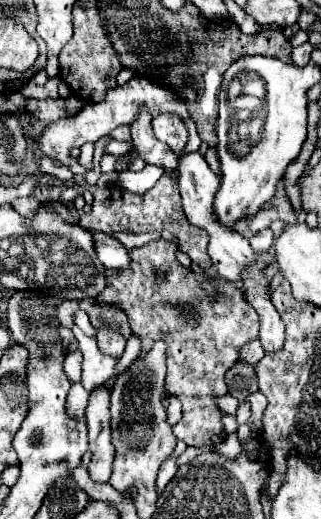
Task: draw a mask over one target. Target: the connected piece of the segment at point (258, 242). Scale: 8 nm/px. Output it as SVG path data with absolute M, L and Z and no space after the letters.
M266 228L266 230L260 230L256 236L252 236L250 238L250 246L252 246L252 250L254 252L268 252L268 248L272 246L272 242L274 242L274 236L272 236L272 230L270 228Z

